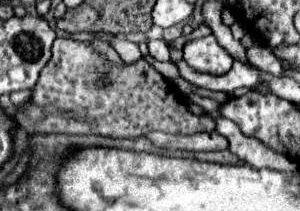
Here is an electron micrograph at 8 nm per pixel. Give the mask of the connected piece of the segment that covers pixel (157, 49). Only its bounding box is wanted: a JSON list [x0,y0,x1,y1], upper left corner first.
[148,40,170,62]

